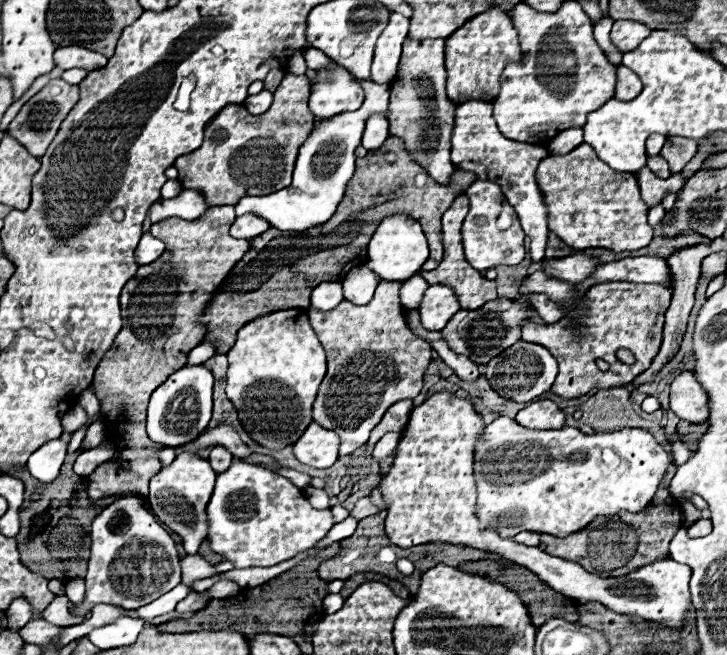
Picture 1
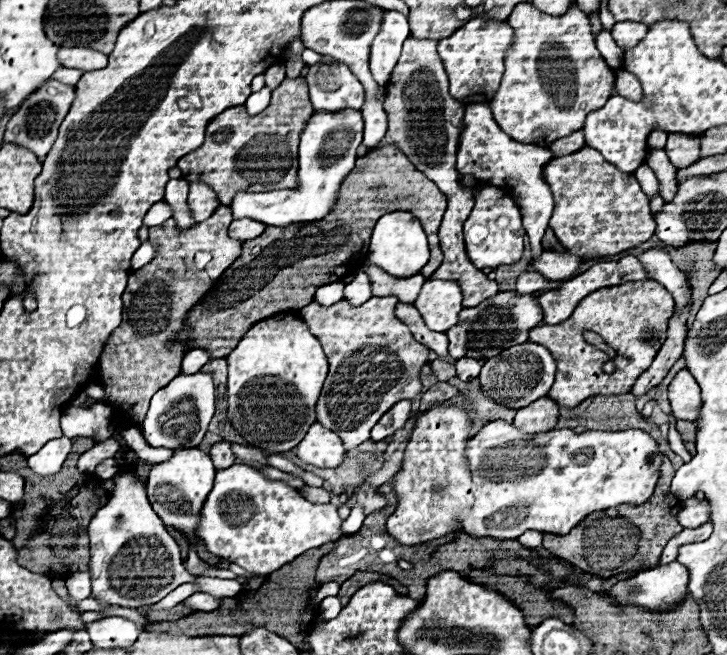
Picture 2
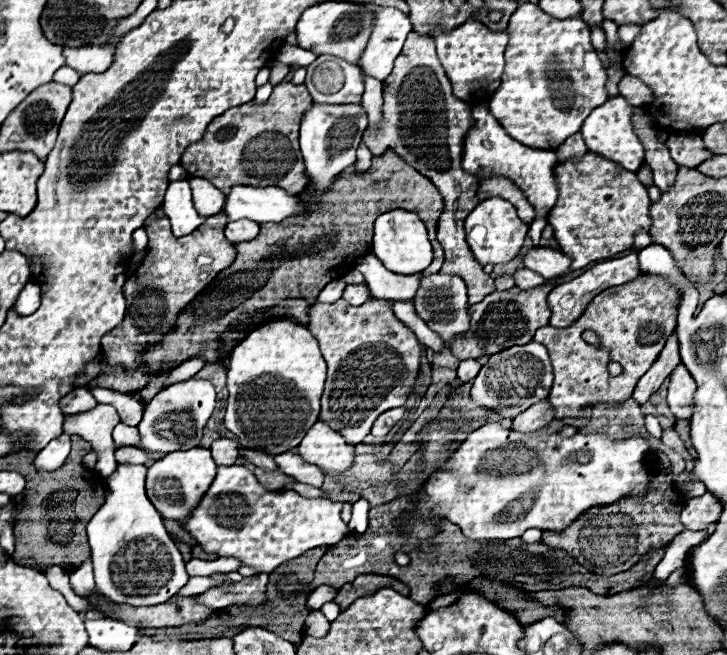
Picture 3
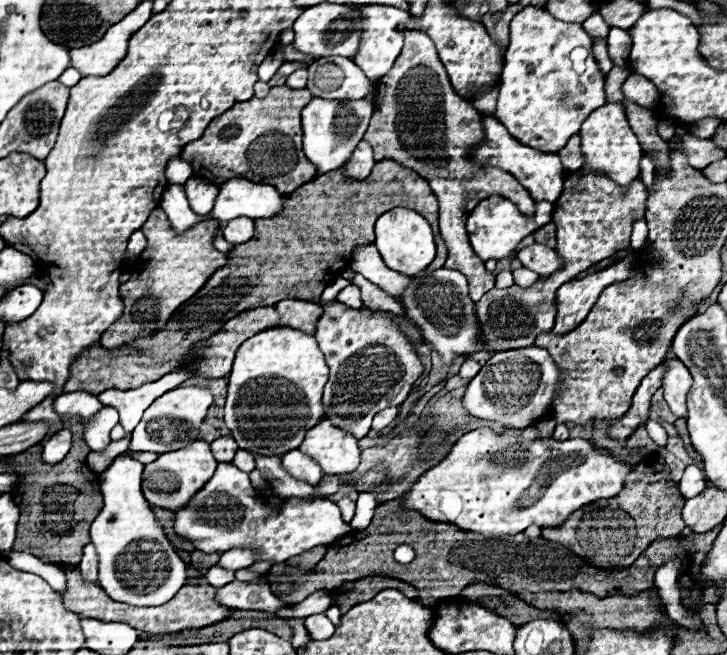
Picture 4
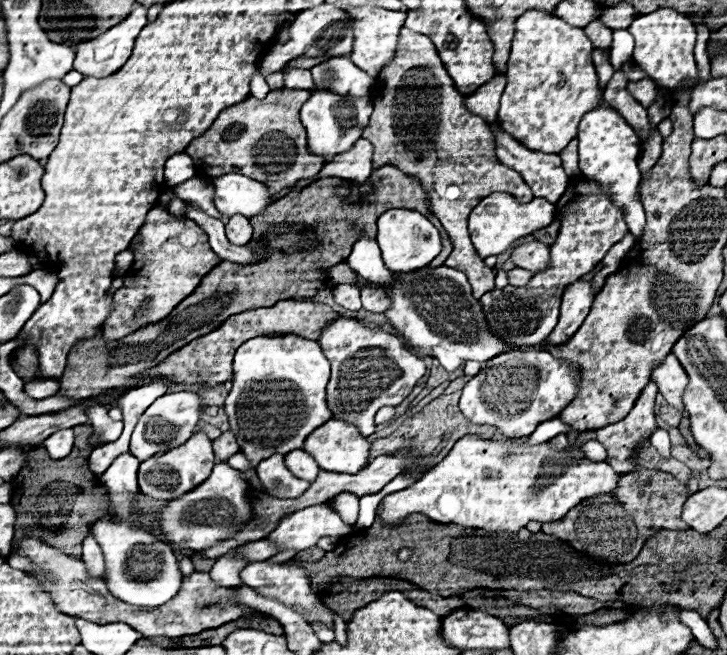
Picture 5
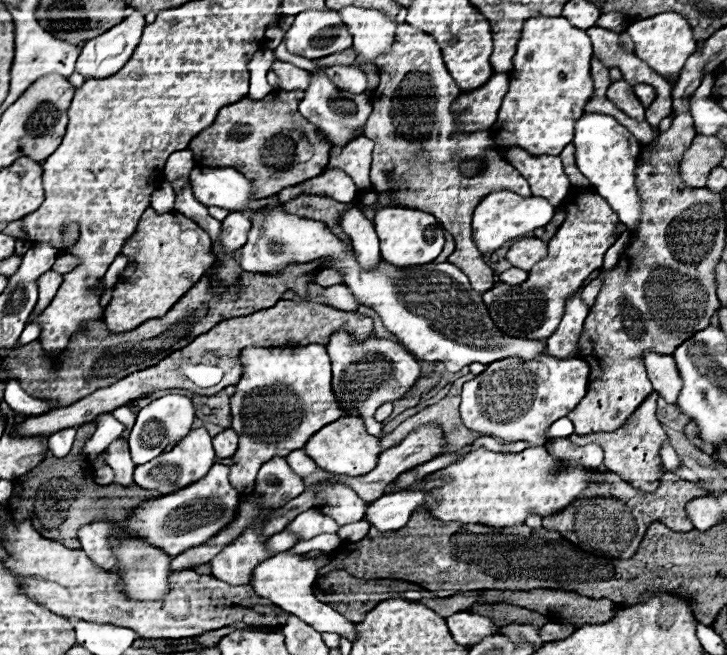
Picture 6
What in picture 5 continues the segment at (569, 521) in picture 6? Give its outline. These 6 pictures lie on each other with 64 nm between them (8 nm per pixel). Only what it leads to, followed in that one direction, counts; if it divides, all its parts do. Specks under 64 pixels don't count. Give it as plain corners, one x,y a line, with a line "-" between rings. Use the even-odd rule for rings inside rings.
638,468
636,472
624,474
620,478
620,488
616,488
616,492
612,492
608,496
592,496
592,500
584,500
584,504
578,504
576,508
572,508
572,512
568,512
568,516
564,516
564,520
560,520
556,524
542,524
542,532
556,536
556,538
568,542
578,552
584,552
598,560
610,560
612,564
628,564
640,554
648,536
654,536
660,530
686,530
688,528
688,524
680,518
682,504
686,502
686,498
688,498
686,486
682,482
678,482
672,474

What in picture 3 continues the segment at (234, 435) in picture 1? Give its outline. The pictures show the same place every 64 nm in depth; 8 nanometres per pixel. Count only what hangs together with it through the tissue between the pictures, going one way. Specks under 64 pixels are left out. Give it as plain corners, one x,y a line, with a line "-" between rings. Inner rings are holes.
240,448
242,450
242,456
244,456
244,460
248,460
248,462
252,462
254,466
258,466
258,468
264,468
264,470
278,470
276,466
274,466
274,460
272,460
272,456
268,456
266,452
256,452
256,450
250,450
250,448

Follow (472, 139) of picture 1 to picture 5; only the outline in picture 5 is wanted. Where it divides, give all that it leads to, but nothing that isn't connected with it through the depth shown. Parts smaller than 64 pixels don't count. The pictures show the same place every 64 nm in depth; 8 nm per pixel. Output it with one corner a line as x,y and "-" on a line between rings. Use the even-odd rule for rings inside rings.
496,122
490,124
490,130
492,130
492,136
494,136
494,144
496,144
496,148
494,148
496,160
498,160
500,164
516,170
516,172
522,176
522,180
532,188
532,192
534,192
536,198
546,198
548,202
556,204
556,202
560,200
560,196
564,194
564,190
566,190
566,186
568,186
568,180
570,180
570,178
566,176
564,168
562,168
560,156
558,156
558,154
534,152
534,150
522,146
522,144
516,142
512,136
508,136

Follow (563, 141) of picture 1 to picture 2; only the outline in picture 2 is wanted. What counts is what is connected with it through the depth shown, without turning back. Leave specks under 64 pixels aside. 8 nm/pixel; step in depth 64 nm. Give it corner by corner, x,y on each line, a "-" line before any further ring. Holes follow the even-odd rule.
576,130
564,138
558,138
556,142
552,142
550,150
552,154
558,158
558,156
566,156
566,154
572,154
576,150
580,150
584,146
584,132
582,130

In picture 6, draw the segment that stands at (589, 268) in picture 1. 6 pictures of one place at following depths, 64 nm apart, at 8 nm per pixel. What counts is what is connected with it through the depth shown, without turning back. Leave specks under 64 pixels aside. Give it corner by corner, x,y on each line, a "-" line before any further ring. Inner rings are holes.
524,238
524,240
516,242
516,244
508,250
506,258
510,260
512,266
530,272
532,266
538,264
546,254
548,254
546,242
542,242
542,240
538,240
538,238

